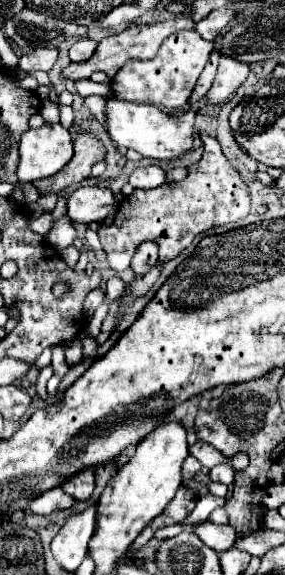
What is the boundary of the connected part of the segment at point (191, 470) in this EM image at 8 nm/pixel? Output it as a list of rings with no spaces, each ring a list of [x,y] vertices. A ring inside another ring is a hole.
[[[189,454],[182,465],[183,480],[193,480],[194,476],[199,473],[200,470],[201,464],[195,457]]]

